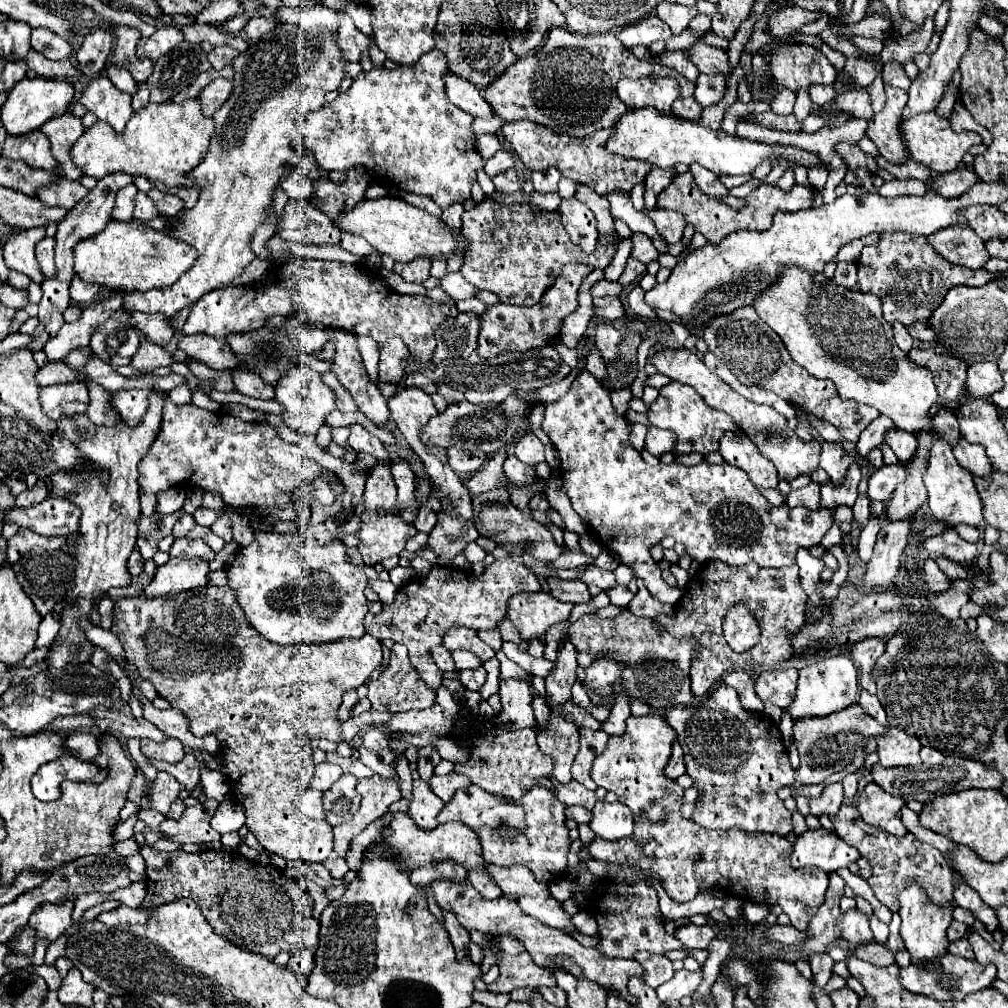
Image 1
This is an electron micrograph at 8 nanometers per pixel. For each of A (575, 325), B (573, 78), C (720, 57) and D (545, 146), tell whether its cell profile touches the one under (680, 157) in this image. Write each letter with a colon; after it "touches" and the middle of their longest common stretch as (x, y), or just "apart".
A: apart
B: touches (619, 116)
C: apart
D: touches (621, 154)

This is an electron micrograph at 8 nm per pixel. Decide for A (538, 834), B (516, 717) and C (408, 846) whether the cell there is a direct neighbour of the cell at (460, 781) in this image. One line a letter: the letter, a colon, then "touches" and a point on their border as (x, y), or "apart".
A: touches (455, 793)
B: apart
C: apart

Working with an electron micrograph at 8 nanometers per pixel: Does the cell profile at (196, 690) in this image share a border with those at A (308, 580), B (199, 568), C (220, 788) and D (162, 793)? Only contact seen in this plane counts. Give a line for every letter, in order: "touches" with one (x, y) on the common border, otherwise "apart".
A: touches (276, 642)
B: touches (174, 594)
C: touches (223, 776)
D: apart

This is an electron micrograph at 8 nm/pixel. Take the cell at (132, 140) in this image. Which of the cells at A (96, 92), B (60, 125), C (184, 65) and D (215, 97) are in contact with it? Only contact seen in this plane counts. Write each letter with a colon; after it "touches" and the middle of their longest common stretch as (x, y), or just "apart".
A: touches (112, 128)
B: touches (71, 155)
C: touches (160, 102)
D: touches (202, 109)

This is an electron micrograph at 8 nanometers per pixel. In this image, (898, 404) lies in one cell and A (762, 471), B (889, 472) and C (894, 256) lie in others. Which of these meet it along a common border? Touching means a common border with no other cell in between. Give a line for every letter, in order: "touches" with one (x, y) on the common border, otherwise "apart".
A: apart
B: apart
C: touches (880, 303)

